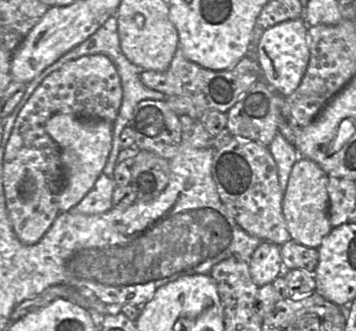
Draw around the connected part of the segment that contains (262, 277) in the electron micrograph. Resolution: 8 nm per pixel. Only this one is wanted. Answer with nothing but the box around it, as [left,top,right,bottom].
[249,242,283,287]

